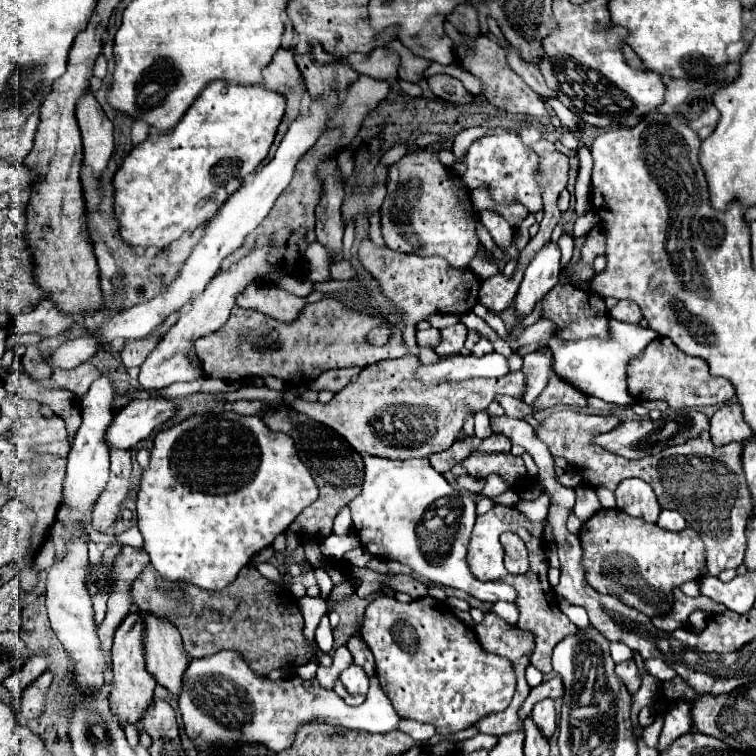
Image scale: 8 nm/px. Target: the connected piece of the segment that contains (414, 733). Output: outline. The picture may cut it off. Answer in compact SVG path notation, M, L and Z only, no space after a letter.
M408 719L400 721L400 731L408 733L416 741L428 741L430 737L436 735L436 727L434 725L430 725L430 723L416 723L416 721L408 721Z

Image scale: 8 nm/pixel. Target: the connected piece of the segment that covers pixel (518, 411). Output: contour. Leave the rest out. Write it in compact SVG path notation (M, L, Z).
M498 395L498 397L496 397L496 401L504 407L506 415L512 415L512 417L518 417L518 419L522 419L526 413L534 413L530 405L520 403L520 401L518 401L518 399L514 399L514 397L502 397L502 395Z

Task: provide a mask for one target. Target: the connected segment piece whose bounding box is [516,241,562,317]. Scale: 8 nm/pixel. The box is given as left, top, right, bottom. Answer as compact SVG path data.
M548 241L530 261L520 289L516 293L516 311L518 317L524 317L532 311L534 303L542 299L556 283L560 275L560 247L554 241Z

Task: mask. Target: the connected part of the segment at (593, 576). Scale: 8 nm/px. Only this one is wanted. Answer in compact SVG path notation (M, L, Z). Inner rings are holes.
M600 509L582 525L578 537L584 549L584 571L588 585L598 593L618 597L622 603L640 603L640 613L648 615L650 619L662 617L674 607L674 587L706 575L706 547L702 537L690 527L674 533L660 529L656 523L630 517L620 509Z

